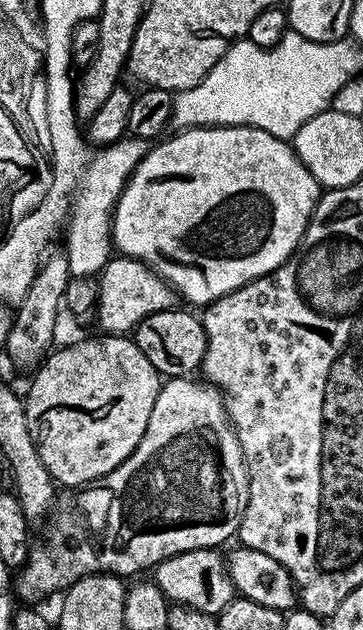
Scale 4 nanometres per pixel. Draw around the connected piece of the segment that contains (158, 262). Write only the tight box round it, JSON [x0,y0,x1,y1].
[111,127,322,306]

